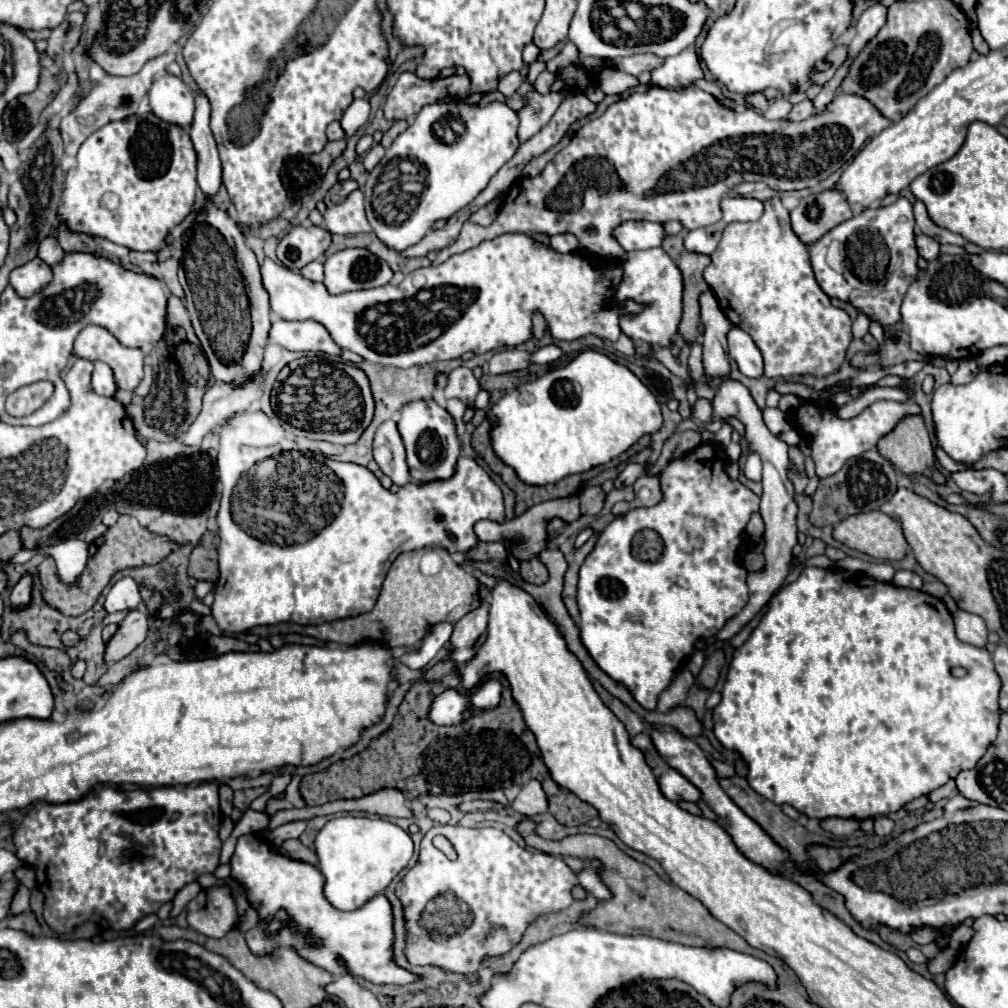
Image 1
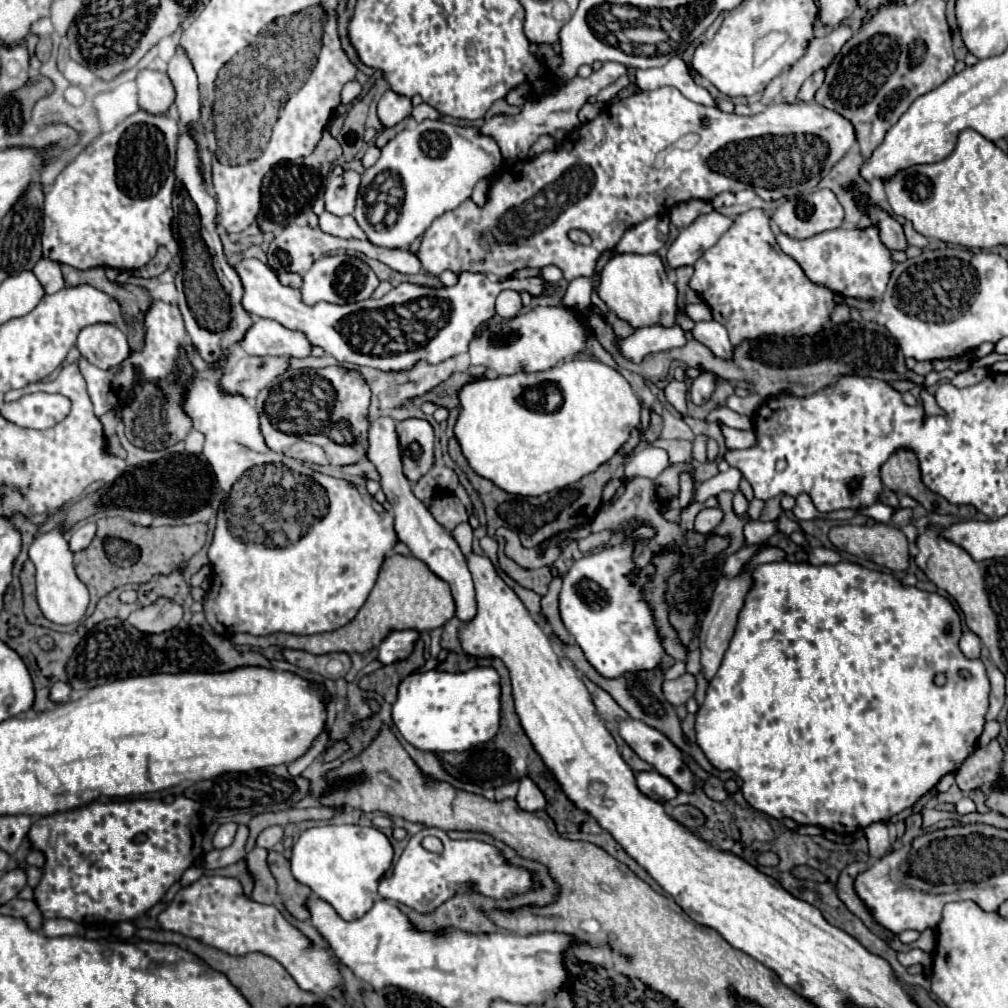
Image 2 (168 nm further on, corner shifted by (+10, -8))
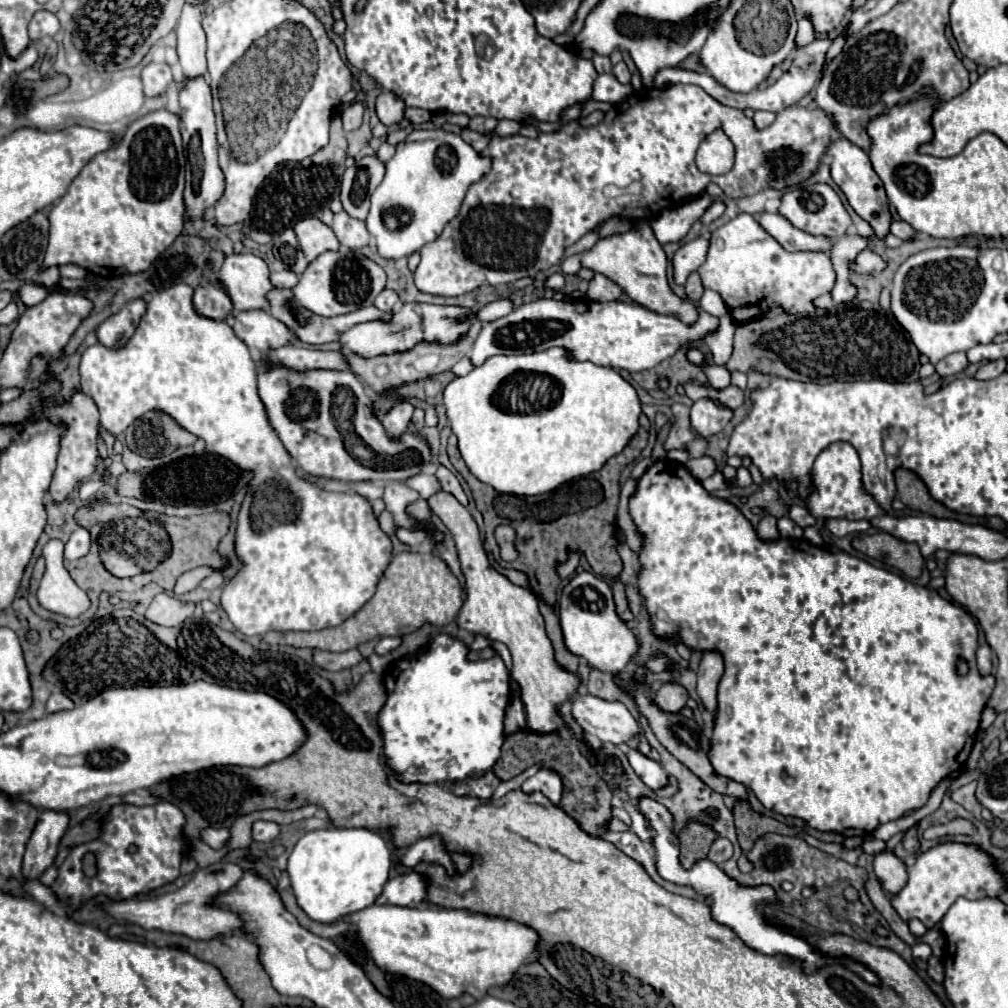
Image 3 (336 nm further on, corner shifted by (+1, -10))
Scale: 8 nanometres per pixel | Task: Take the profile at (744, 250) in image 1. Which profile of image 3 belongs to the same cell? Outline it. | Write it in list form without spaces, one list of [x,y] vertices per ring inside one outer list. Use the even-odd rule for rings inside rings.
[[[747,213],[711,233],[707,261],[699,267],[699,275],[705,289],[721,295],[737,323],[759,319],[775,305],[783,307],[787,315],[815,313],[813,299],[831,293],[835,285],[835,271],[827,253],[789,253],[759,225],[755,215]]]

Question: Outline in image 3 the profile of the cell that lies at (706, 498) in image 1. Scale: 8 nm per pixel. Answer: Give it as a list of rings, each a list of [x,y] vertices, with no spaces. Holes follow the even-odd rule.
[[[589,571],[577,573],[565,587],[559,599],[559,619],[565,645],[571,653],[589,661],[591,667],[607,673],[619,673],[639,651],[639,637],[615,611],[611,585]]]

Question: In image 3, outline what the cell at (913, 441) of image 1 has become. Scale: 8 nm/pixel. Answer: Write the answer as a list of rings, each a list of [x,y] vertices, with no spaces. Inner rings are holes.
[[[899,467],[895,471],[895,483],[897,483],[897,495],[899,499],[911,507],[911,509],[917,509],[917,511],[923,511],[927,515],[933,515],[933,517],[941,517],[941,519],[959,519],[963,523],[981,523],[981,519],[973,517],[973,515],[961,515],[957,511],[951,511],[947,509],[943,503],[935,501],[925,483],[909,469],[903,469]]]

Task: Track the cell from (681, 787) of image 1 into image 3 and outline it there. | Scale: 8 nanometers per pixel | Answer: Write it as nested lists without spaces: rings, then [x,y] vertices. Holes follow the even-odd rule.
[[[635,749],[629,753],[629,763],[631,763],[631,767],[635,769],[637,777],[639,777],[649,789],[657,791],[657,789],[667,787],[669,777],[667,777],[665,769],[663,769],[659,763],[647,759],[645,755],[641,755],[641,753],[635,751]]]

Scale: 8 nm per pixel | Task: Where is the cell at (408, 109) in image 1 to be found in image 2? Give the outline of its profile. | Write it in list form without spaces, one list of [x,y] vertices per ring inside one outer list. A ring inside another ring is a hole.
[[[386,91],[378,101],[378,119],[384,127],[394,127],[402,119],[406,119],[412,111],[412,103],[408,97],[402,97],[394,91]]]

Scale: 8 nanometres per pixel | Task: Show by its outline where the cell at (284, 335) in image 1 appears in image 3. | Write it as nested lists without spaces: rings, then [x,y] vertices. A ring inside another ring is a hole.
[[[263,309],[237,313],[233,331],[249,349],[257,349],[261,355],[269,349],[279,349],[283,343],[291,343],[295,339],[295,333],[285,323]]]

